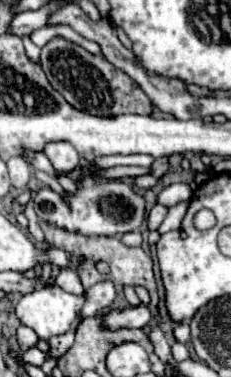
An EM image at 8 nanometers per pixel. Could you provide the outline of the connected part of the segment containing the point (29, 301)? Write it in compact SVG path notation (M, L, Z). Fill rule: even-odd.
M52 285L26 293L16 305L16 315L20 323L34 329L40 339L50 339L70 329L82 305L84 297L70 295L58 285Z

